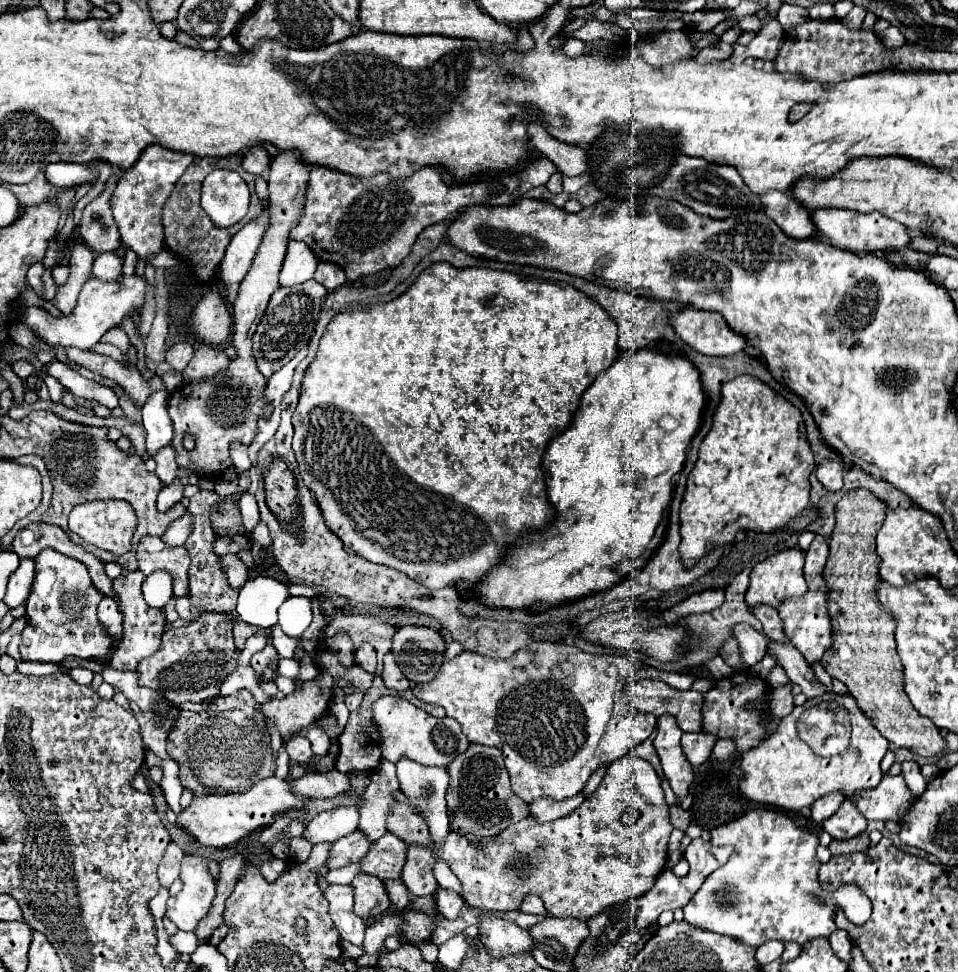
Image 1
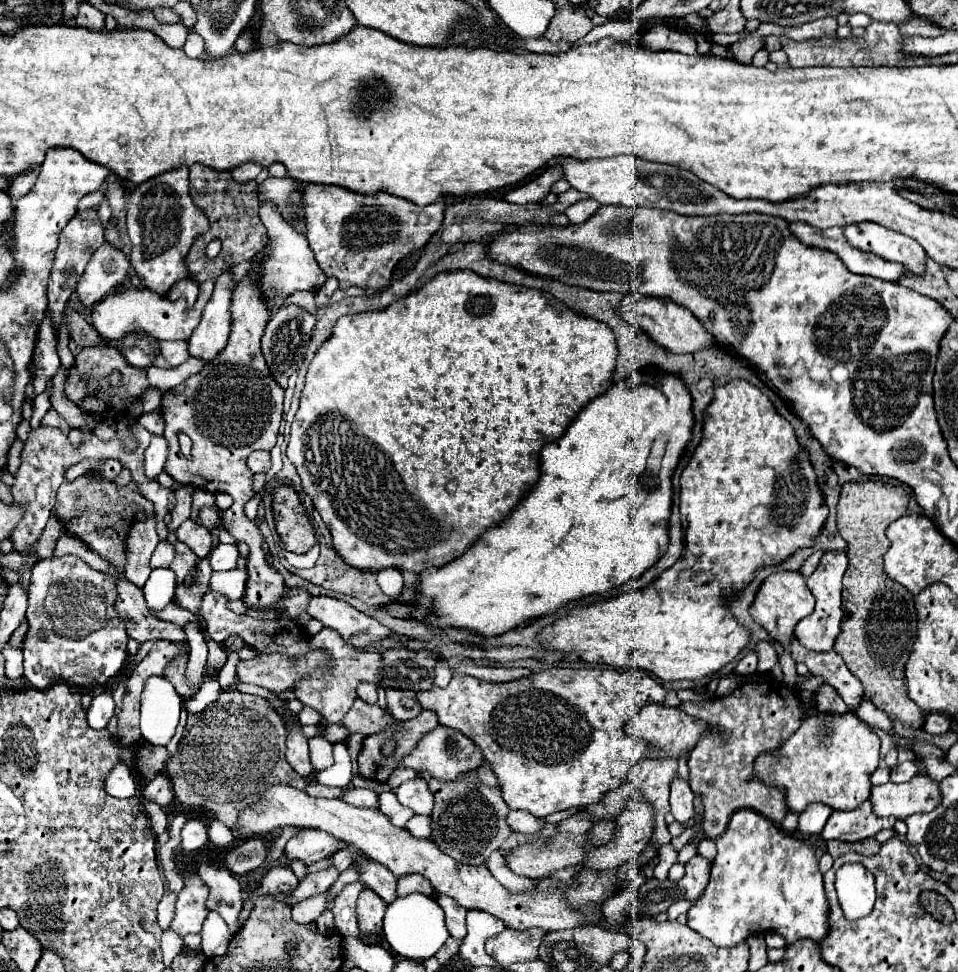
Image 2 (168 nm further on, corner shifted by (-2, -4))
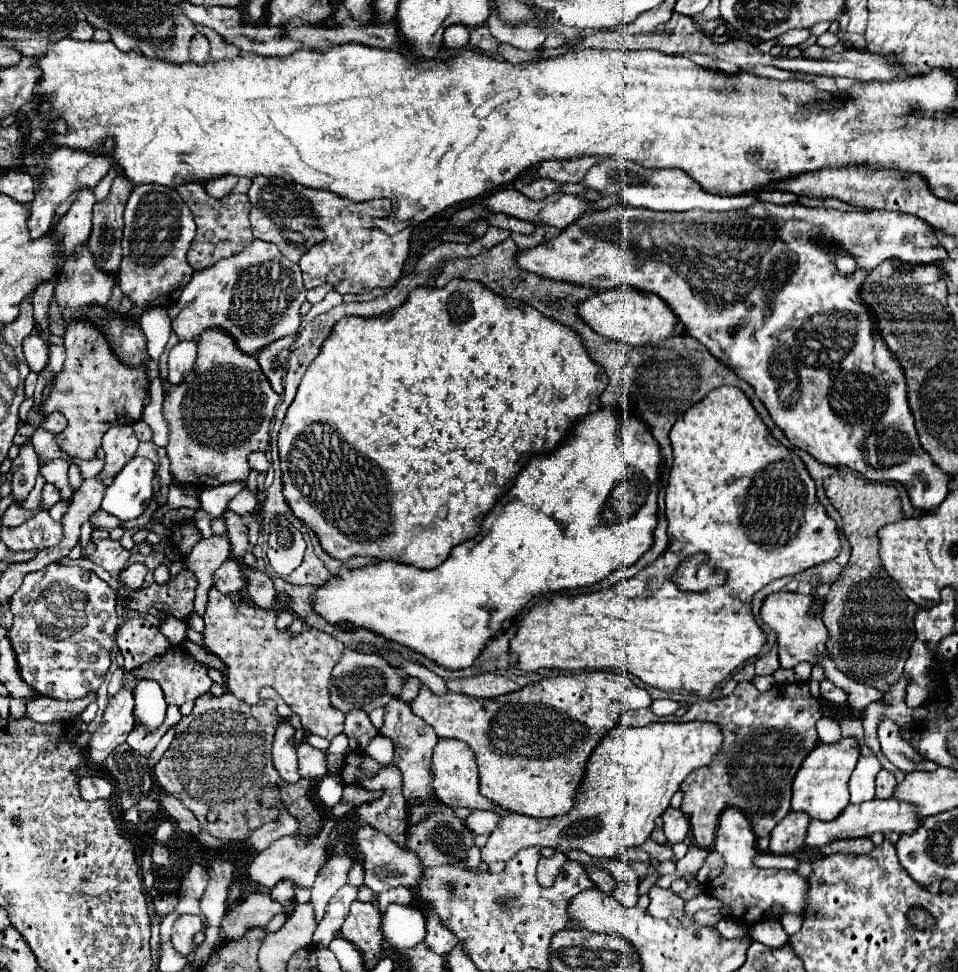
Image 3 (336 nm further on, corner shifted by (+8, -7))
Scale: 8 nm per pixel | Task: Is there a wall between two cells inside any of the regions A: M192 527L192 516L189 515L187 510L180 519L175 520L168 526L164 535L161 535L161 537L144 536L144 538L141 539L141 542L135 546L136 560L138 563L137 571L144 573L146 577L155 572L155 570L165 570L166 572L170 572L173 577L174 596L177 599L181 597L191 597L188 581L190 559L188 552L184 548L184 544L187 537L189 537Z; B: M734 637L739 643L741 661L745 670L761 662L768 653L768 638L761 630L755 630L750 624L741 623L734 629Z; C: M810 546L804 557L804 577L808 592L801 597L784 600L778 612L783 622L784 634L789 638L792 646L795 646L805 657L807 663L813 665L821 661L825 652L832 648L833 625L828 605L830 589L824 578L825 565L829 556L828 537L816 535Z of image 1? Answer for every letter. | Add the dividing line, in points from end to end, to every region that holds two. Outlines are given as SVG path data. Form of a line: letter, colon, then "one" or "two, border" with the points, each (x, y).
A: two, border (161, 537), (160, 539), (167, 546), (183, 546)
B: one
C: one

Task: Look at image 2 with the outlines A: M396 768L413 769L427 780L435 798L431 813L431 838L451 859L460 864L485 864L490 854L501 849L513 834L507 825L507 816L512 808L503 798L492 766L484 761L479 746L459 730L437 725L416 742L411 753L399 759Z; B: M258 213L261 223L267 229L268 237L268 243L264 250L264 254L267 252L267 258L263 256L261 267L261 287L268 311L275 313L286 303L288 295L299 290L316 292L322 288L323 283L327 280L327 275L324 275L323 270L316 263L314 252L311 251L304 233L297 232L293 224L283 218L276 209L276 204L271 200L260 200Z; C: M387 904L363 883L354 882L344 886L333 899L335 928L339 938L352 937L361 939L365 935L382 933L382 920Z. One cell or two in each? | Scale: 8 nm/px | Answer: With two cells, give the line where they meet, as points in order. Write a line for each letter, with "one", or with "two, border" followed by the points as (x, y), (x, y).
A: two, border (483, 760), (477, 767), (450, 780), (436, 778), (427, 772), (417, 773)
B: one
C: two, border (364, 887), (359, 892), (355, 901), (357, 925), (363, 935)

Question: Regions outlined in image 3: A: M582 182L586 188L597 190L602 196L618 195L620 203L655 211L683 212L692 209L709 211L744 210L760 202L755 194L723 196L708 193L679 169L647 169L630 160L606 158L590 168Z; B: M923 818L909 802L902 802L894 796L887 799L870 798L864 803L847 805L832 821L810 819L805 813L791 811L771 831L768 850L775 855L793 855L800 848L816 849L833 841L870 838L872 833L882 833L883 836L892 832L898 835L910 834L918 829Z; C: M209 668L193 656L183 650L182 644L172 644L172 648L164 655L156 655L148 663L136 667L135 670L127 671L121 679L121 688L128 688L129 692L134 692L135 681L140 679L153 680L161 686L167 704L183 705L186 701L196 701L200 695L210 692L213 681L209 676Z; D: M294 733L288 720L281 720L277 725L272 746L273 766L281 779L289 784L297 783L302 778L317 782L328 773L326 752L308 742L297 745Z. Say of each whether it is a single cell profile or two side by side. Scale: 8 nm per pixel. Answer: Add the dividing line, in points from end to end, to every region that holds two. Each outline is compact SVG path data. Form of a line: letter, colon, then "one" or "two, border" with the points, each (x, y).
A: one
B: two, border (810, 819), (806, 826), (806, 835), (801, 844), (802, 847)
C: one
D: two, border (297, 745), (295, 747), (297, 769), (302, 777)

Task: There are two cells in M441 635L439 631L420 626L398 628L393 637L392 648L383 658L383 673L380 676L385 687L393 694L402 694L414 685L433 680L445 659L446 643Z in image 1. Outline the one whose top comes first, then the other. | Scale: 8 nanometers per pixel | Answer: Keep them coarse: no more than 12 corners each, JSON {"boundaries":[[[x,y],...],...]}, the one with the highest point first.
{"boundaries":[[[398,628],[391,652],[409,683],[427,683],[445,659],[439,631]],[[390,651],[383,658],[385,687],[393,694],[402,694],[413,687],[402,676]]]}

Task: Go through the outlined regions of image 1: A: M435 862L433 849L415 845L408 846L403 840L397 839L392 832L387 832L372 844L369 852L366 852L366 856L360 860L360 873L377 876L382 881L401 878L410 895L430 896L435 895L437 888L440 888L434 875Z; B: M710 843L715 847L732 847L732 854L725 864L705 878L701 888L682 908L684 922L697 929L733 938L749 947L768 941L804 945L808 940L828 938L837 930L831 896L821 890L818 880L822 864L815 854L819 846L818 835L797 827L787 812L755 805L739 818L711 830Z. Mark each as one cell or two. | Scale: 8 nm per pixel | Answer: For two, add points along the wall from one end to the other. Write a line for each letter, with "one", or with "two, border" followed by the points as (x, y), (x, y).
A: two, border (408, 846), (404, 862), (400, 877)
B: one

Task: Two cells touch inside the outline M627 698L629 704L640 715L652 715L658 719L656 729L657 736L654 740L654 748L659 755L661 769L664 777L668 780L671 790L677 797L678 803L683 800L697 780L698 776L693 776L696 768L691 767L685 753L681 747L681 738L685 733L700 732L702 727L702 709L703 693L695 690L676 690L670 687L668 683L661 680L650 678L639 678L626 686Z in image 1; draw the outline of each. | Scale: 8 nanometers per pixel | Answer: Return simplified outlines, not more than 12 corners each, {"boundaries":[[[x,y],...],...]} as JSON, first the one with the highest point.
{"boundaries":[[[639,678],[626,686],[640,715],[700,732],[703,693]],[[674,718],[658,719],[654,748],[680,803],[698,778]]]}

